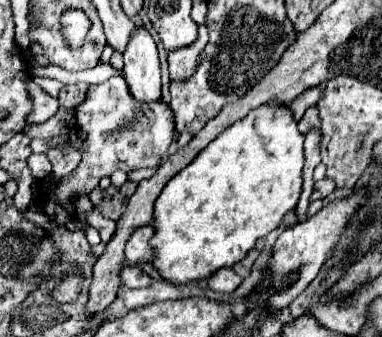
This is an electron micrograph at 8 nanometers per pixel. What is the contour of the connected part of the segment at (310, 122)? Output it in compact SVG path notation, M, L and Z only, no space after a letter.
M315 106L307 108L301 122L299 122L299 132L309 132L309 130L319 130L319 110Z

